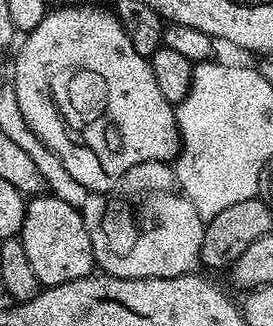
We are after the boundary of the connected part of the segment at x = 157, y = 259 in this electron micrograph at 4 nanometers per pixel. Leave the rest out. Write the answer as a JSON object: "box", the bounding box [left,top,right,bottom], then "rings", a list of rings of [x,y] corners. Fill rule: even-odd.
{"box":[81,162,204,279],"rings":[[[142,162],[140,165],[134,166],[132,169],[128,169],[124,174],[124,178],[120,183],[120,191],[126,194],[126,205],[123,201],[118,199],[107,199],[103,194],[92,193],[86,201],[86,205],[81,208],[81,215],[84,218],[84,224],[86,225],[87,232],[90,233],[90,237],[93,239],[92,248],[94,249],[95,259],[97,266],[108,275],[122,277],[123,279],[165,279],[170,276],[180,276],[189,274],[195,270],[195,266],[199,264],[202,237],[204,236],[204,220],[198,217],[198,211],[194,209],[194,205],[184,192],[180,190],[179,183],[176,180],[175,170],[168,163],[160,162]]]}

